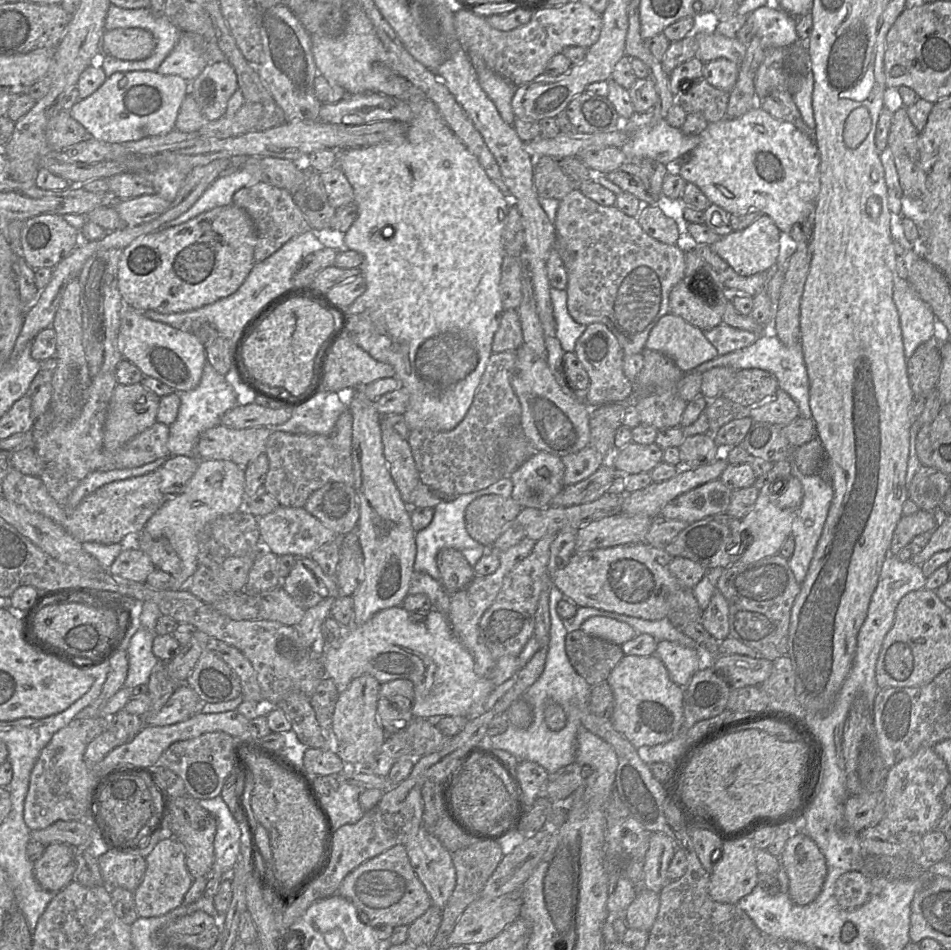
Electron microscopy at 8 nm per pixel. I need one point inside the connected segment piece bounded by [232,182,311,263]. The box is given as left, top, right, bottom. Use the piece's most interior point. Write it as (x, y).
(277, 219)

